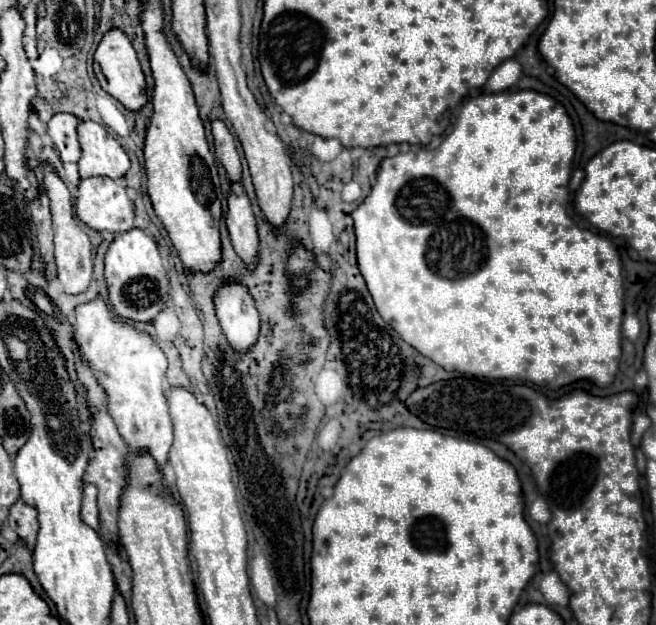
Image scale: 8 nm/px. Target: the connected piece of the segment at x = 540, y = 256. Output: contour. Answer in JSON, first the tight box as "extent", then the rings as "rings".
{"extent":[352,89,622,389],"rings":[[[526,89],[474,95],[464,103],[456,117],[454,129],[442,139],[438,147],[408,149],[400,151],[400,155],[386,157],[380,163],[376,185],[372,187],[370,195],[352,213],[360,273],[368,283],[368,291],[382,319],[392,329],[396,329],[406,343],[412,343],[412,347],[416,347],[424,357],[432,359],[446,371],[458,371],[467,377],[484,379],[522,379],[550,389],[560,389],[578,379],[590,379],[600,387],[608,387],[616,377],[618,361],[622,355],[622,263],[620,253],[610,239],[580,227],[566,213],[574,151],[576,133],[564,105],[544,93]]]}

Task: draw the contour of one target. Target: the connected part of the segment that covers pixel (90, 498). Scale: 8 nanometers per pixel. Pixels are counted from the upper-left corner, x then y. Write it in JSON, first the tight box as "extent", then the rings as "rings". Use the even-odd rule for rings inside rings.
{"extent":[82,483,100,529],"rings":[[[88,483],[88,485],[84,487],[84,497],[82,497],[82,519],[84,519],[84,523],[88,523],[92,529],[100,529],[96,495],[98,495],[98,489],[96,489],[92,483]]]}

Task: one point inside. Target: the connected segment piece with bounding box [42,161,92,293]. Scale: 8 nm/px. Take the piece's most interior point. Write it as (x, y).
(73, 255)

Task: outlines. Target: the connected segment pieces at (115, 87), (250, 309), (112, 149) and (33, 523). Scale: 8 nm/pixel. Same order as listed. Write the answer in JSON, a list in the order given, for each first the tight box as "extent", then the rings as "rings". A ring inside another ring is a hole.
[{"extent":[94,31,148,111],"rings":[[[108,31],[104,39],[98,45],[98,51],[94,55],[94,73],[106,93],[110,93],[114,99],[118,99],[126,109],[140,111],[148,103],[146,95],[146,77],[142,71],[142,65],[136,57],[136,51],[128,37],[122,31]]]},{"extent":[214,281,260,355],"rings":[[[226,281],[214,303],[222,333],[226,335],[230,347],[240,355],[248,353],[258,341],[260,317],[246,287]]]},{"extent":[78,121,130,177],"rings":[[[82,121],[78,127],[82,157],[80,177],[124,177],[130,169],[130,157],[122,149],[122,145],[100,125],[94,121]]]},{"extent":[8,499,38,549],"rings":[[[18,499],[10,507],[8,523],[18,533],[18,537],[28,543],[30,549],[36,545],[36,533],[38,533],[38,511],[36,511],[36,507]]]}]

